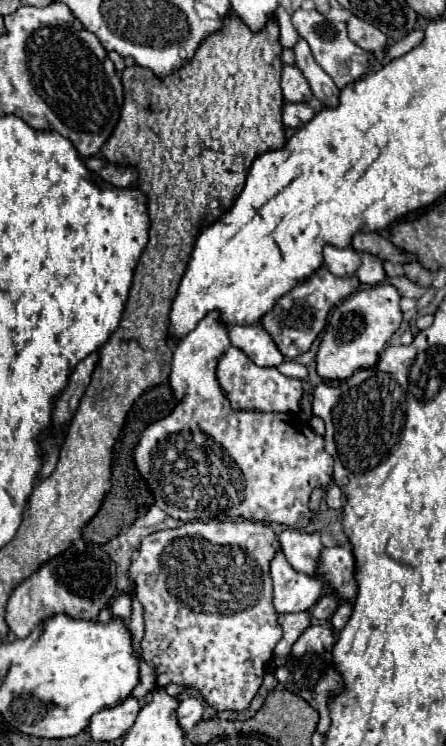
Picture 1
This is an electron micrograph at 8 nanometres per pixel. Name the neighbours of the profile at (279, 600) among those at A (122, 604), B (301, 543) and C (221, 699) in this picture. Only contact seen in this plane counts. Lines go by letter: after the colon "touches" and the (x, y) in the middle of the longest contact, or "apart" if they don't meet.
A: apart
B: touches (293, 567)
C: touches (272, 583)

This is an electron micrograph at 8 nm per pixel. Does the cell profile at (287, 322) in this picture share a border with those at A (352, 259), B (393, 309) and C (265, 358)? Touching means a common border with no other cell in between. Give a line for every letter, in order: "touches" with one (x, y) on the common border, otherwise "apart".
A: touches (334, 273)
B: touches (333, 307)
C: touches (272, 340)

